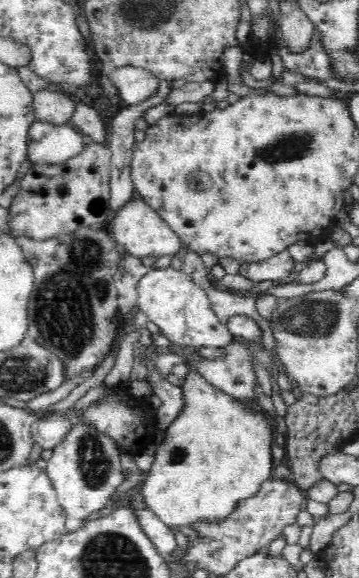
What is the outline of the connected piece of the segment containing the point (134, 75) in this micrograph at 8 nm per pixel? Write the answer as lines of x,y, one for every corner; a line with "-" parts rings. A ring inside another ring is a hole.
129,66
108,72
108,77
120,88
120,97
128,104
142,101
152,95
160,80
146,69

